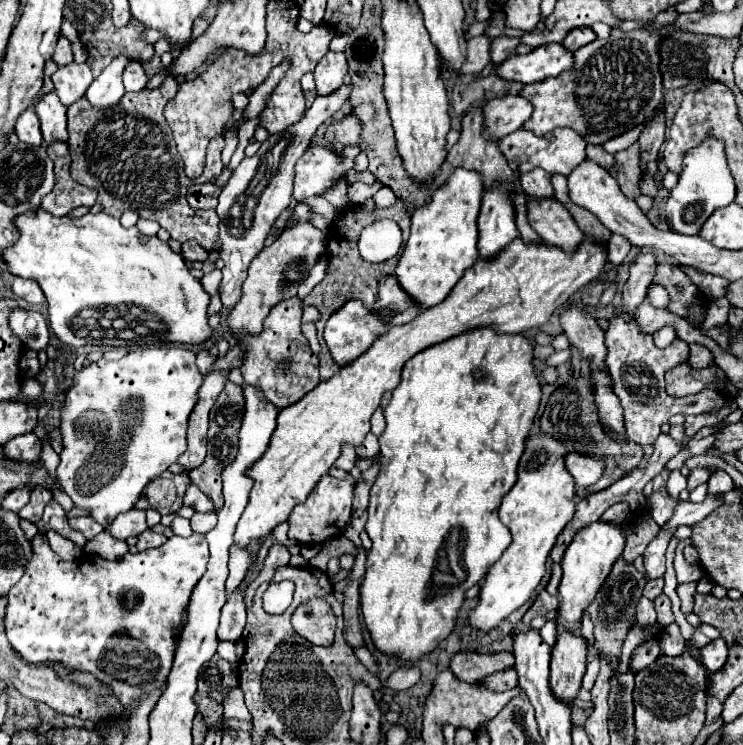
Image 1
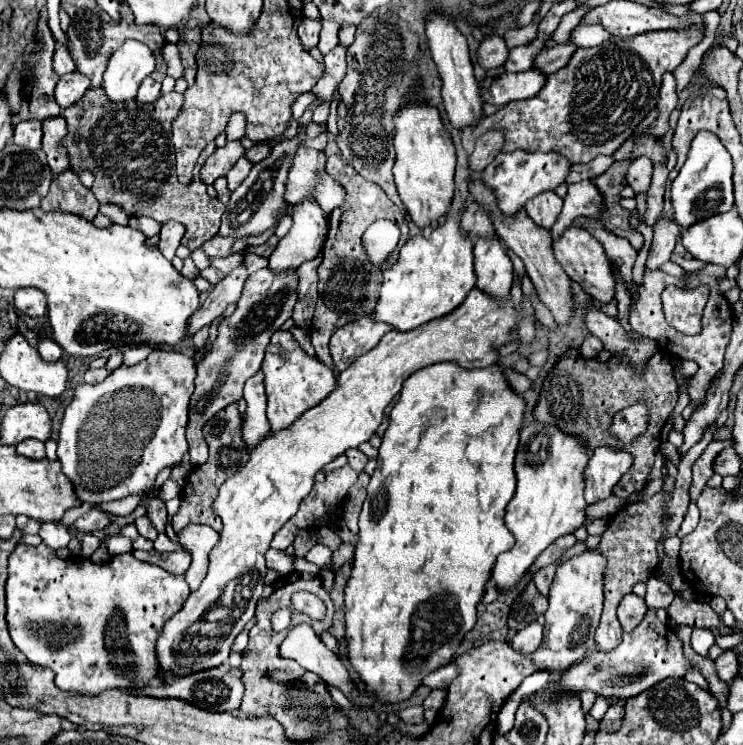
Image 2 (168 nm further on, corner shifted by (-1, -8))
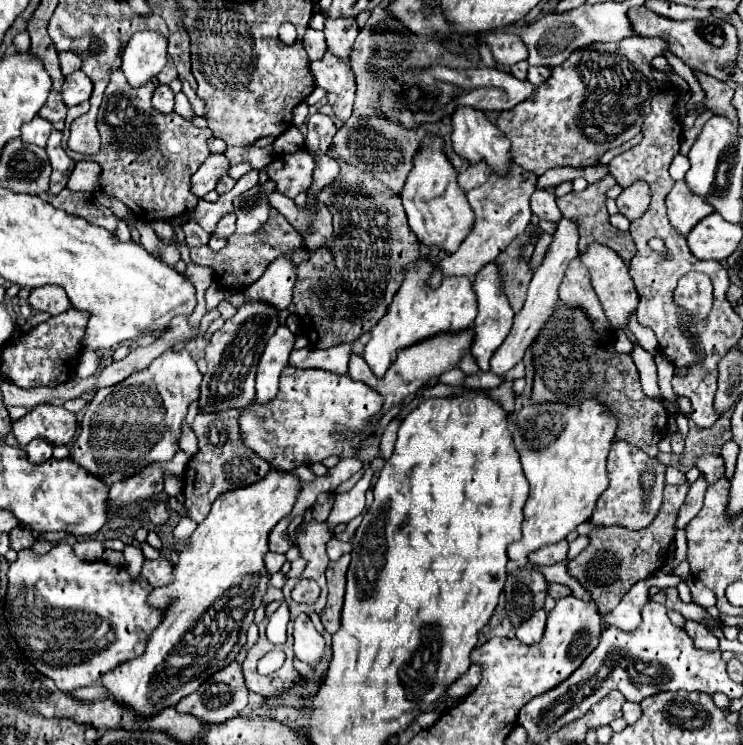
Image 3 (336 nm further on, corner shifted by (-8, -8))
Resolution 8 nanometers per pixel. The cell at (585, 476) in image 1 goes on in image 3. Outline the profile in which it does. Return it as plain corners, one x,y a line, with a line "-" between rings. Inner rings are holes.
624,440
614,442
610,456
608,456
610,486
602,494
602,498
598,500
590,522
596,524
596,526
622,526
622,528
628,528
628,530
644,530
658,516
658,510
660,510
660,504
662,504
662,490
666,486
664,472
666,472
666,466
662,462
658,462
658,458
650,458
640,448
636,448
636,446
632,446
-
646,468
654,468
654,472
656,472
652,498
648,502
644,502
642,488
640,488
640,474

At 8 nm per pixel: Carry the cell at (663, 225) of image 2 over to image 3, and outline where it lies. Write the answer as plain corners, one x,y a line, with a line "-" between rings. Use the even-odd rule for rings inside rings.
678,180
670,194
666,196
666,208
668,208
668,218
672,226
680,234
688,234
702,218
714,212
714,208
702,198
690,192
686,180

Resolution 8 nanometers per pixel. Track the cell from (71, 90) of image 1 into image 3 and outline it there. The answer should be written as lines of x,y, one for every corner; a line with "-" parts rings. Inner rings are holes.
82,70
66,76
62,86
62,100
66,106
76,106
80,102
90,100
90,94
92,94
92,80

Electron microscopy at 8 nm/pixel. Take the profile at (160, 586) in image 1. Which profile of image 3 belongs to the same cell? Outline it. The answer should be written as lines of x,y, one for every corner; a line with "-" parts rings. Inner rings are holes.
64,542
64,544
56,544
56,546
54,546
48,554
44,554
44,556
36,556
32,550
20,550
20,552
18,552
18,560
16,560
14,564
10,564
10,568
8,568
8,592
6,592
4,608
8,608
8,628
10,628
10,632
12,632
12,638
16,638
16,642
20,644
20,650
26,654
26,658
30,660
30,664
32,664
38,672
42,672
44,676
48,676
50,680
54,680
56,688
60,688
62,692
70,692
70,690
74,690
74,688
90,686
90,684
98,682
100,676
106,674
106,672
110,672
112,668
116,668
116,664
120,664
120,662
124,662
124,660
128,660
128,658
136,658
136,656
140,656
140,654
144,652
146,640
148,640
150,632
152,632
152,630
160,624
160,620
162,620
162,612
146,604
146,598
148,598
150,592
152,592
152,588
148,586
148,582
146,582
144,578
138,580
138,582
132,582
130,576
128,576
128,572
126,572
124,568
120,568
120,566
110,566
110,564
106,564
104,560
84,562
84,560
80,560
80,558
74,554
72,546

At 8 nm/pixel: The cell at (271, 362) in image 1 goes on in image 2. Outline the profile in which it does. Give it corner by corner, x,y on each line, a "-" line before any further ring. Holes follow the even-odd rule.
277,330
271,336
269,348
265,350
265,360
261,366
265,374
265,388
267,388
267,418
271,424
271,432
287,428
293,424
305,410
319,404
327,394
337,386
337,380
321,360
315,356
305,354
299,342
293,338
289,330

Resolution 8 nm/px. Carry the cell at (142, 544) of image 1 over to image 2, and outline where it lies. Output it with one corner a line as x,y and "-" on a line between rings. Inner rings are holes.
135,550
133,556
137,560
157,564
157,566
161,566
161,568
173,572
173,574
185,574
189,564
191,564
191,556
183,550
177,550
177,552
157,552
157,550
141,552
141,550

